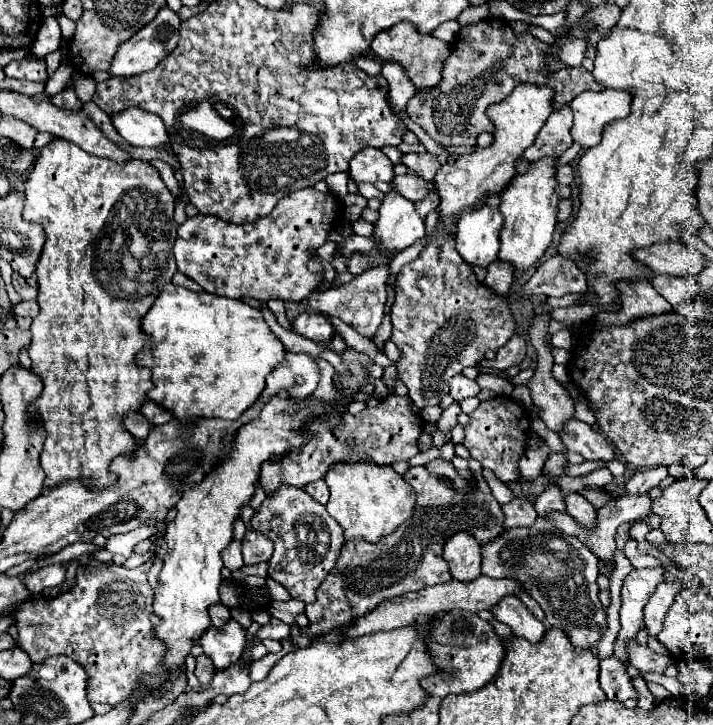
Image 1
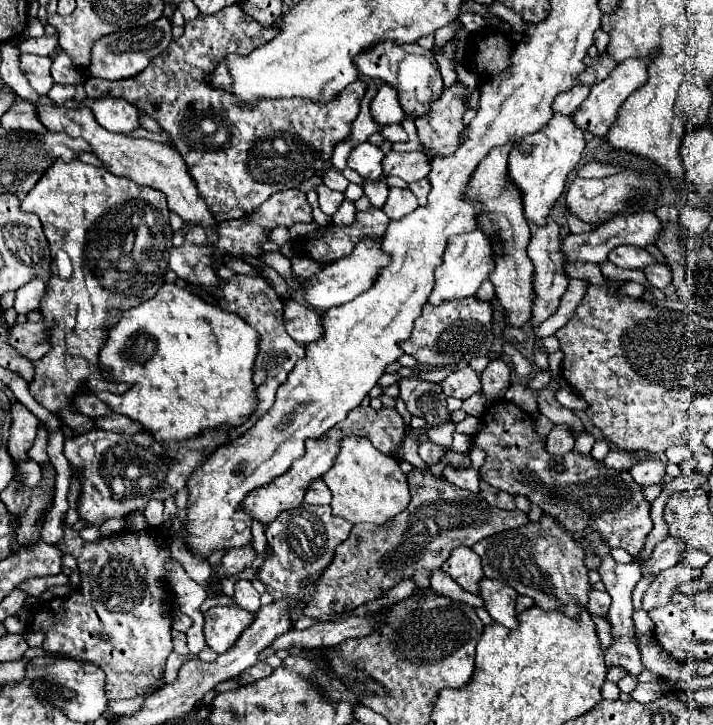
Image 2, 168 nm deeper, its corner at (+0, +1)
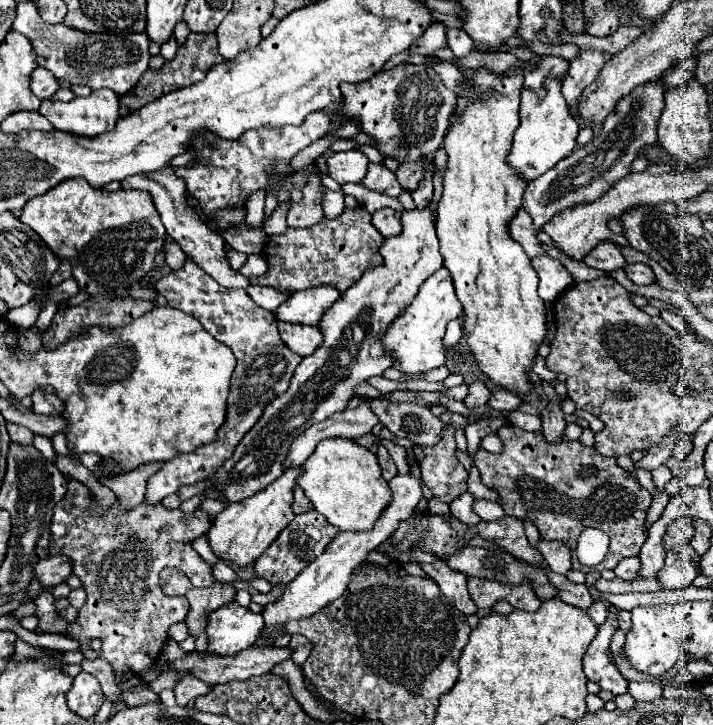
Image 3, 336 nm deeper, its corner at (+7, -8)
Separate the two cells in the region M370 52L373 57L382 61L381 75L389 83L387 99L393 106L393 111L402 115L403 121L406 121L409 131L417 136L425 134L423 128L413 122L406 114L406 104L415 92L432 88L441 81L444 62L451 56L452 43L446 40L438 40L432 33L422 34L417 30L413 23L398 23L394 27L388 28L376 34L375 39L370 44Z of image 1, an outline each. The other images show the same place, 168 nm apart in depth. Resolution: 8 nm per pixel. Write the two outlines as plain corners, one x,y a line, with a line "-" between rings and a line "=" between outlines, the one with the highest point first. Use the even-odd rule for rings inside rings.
398,23
376,34
370,44
370,52
373,57
382,60
394,60
402,64
409,78
418,90
432,88
441,81
444,62
451,56
452,43
446,40
438,40
432,33
422,34
413,23
=
382,60
382,66
380,74
389,83
387,99
389,99
389,104
393,106
393,111
402,115
403,121
406,121
409,131
414,132
417,136
425,134
423,128
418,126
416,122
413,122
406,114
407,101
414,96
418,88
412,83
402,64
394,60

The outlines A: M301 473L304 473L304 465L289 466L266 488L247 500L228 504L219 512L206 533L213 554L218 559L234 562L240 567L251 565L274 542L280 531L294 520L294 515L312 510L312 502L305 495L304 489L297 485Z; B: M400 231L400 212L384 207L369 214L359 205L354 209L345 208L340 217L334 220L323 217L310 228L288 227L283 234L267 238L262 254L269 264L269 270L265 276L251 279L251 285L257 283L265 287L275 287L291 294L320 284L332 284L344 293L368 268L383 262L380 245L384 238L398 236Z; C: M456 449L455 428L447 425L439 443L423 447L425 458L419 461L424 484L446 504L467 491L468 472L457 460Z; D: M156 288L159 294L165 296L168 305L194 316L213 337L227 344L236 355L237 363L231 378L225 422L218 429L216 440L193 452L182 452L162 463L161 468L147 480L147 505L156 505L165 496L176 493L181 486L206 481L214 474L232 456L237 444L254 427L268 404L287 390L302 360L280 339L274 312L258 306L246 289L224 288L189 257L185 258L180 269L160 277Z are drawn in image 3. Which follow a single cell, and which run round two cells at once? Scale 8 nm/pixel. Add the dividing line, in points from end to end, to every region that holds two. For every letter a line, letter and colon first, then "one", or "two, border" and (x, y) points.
A: two, border (297, 485), (292, 489), (291, 507), (294, 514)
B: two, border (371, 214), (371, 223), (384, 237)
C: one
D: one

